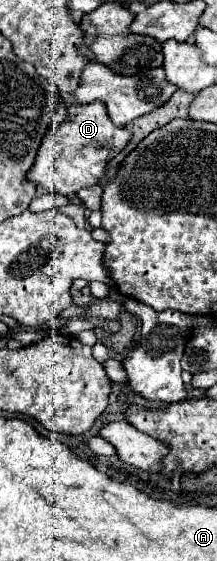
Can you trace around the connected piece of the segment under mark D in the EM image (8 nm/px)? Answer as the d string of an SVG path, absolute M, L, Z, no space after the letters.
M101 101L89 105L69 105L65 119L67 121L59 123L51 129L51 133L43 137L41 147L37 151L37 159L29 169L27 179L71 197L79 189L93 187L99 183L107 161L113 159L127 145L131 133L125 127L113 125Z

